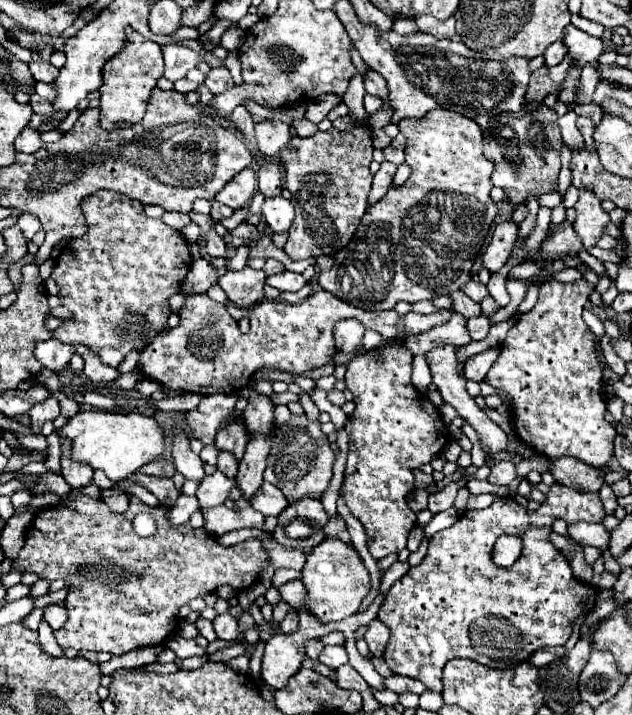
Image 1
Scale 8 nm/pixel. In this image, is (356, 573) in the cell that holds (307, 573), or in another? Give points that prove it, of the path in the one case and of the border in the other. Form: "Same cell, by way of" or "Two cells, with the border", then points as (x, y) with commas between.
Same cell, by way of (352, 576)

